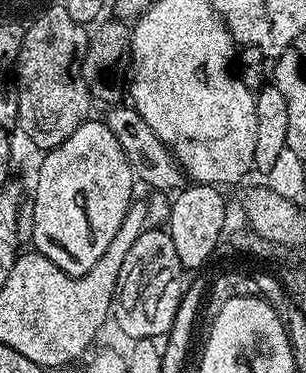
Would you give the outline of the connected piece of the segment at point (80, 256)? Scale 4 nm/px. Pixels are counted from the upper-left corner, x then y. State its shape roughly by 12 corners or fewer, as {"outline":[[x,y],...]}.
{"outline":[[103,119],[47,149],[31,247],[86,274],[132,205]]}

